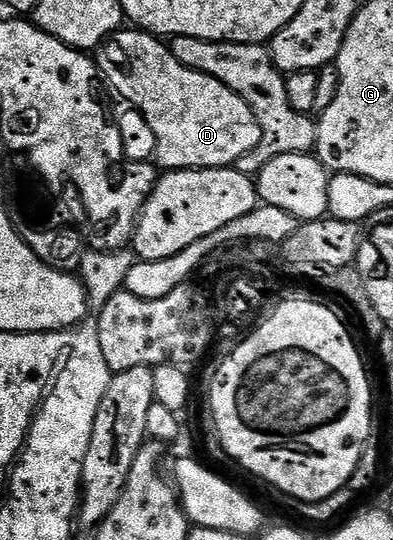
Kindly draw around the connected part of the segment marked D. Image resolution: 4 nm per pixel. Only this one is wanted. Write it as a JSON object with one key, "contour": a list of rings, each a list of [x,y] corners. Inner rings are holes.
{"contour":[[[117,30],[95,49],[94,59],[96,66],[100,70],[100,75],[105,81],[112,83],[112,88],[125,100],[128,104],[133,104],[138,111],[144,115],[144,120],[148,123],[148,128],[152,131],[152,136],[156,139],[156,157],[155,163],[164,170],[183,170],[185,168],[226,168],[235,166],[239,160],[246,154],[250,154],[250,150],[254,150],[254,146],[258,146],[260,141],[260,127],[258,126],[258,118],[254,118],[254,110],[250,110],[250,106],[246,106],[246,102],[242,98],[238,98],[238,94],[234,94],[234,90],[230,90],[230,86],[226,86],[222,82],[218,82],[218,78],[207,76],[205,72],[198,70],[190,70],[186,66],[182,66],[182,62],[178,62],[178,58],[174,58],[171,47],[163,39],[151,36],[149,32],[139,30],[131,30],[132,32],[124,32],[125,30]]]}

